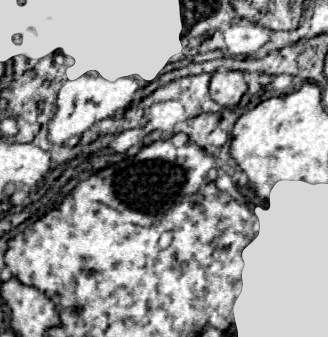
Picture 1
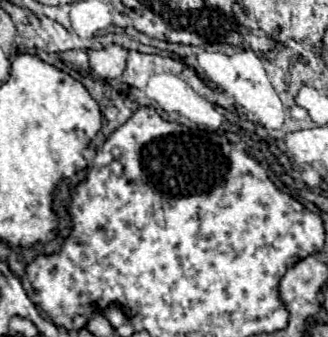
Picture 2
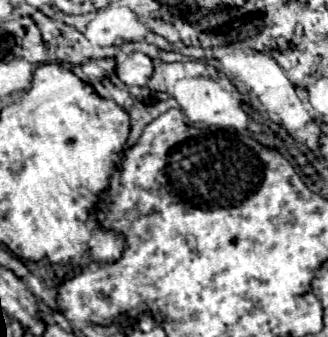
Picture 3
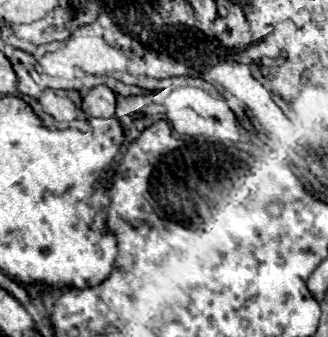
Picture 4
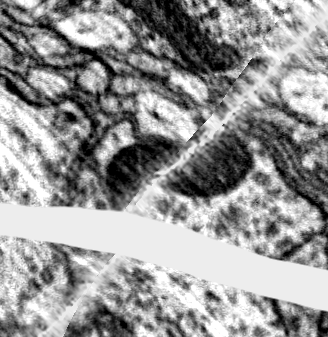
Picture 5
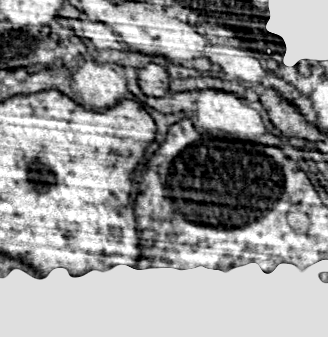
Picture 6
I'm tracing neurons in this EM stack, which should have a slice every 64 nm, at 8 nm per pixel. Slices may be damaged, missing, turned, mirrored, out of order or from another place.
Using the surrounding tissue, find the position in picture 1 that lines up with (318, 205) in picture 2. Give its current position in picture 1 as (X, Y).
(7, 223)

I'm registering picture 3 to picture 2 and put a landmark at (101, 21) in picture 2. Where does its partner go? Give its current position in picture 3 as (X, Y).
(120, 29)

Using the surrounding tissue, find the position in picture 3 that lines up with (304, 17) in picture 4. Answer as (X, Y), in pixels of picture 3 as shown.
(318, 3)

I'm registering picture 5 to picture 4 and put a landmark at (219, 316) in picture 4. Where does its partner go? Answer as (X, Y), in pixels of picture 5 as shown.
(184, 326)

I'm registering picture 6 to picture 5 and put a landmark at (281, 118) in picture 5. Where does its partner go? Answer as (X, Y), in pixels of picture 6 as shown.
(312, 137)

